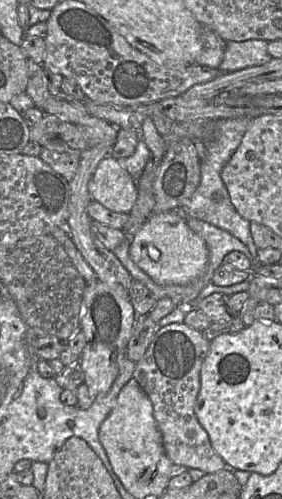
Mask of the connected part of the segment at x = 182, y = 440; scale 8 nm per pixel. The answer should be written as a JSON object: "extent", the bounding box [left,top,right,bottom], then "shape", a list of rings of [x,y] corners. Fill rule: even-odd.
{"extent":[132,323,227,474],"shape":[[[184,323],[161,327],[155,332],[144,356],[136,363],[132,376],[152,402],[153,416],[162,434],[167,457],[173,464],[198,469],[205,474],[227,467],[213,449],[207,432],[194,412],[200,389],[200,370],[209,352],[210,342],[202,332]]]}

